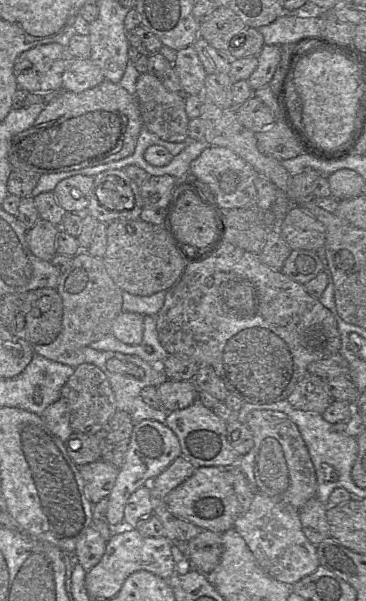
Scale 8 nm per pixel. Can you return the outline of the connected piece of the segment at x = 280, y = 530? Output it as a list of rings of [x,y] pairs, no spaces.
[[[255,492],[249,509],[237,518],[233,528],[245,540],[263,571],[280,582],[293,585],[320,566],[316,545],[308,540],[302,530],[299,511],[291,506],[276,503],[263,493]]]

